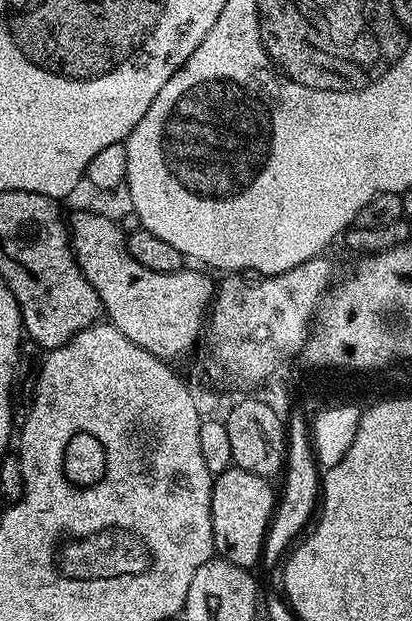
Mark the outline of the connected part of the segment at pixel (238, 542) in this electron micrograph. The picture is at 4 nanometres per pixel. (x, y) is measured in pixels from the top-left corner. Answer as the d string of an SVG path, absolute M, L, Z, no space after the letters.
M232 466L216 476L211 493L211 525L213 526L213 549L220 558L231 565L253 569L261 563L261 549L265 535L273 521L275 510L275 487L270 480L255 473Z

